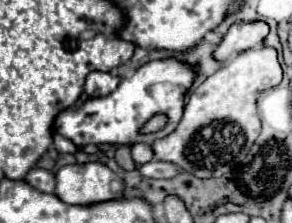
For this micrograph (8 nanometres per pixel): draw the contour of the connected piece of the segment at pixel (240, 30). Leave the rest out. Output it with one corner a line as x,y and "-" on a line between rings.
256,21
256,23
234,23
228,29
228,33
224,35
224,39
220,41
220,45
214,49
212,57
216,61
220,61
220,63
228,61
236,53
242,53
242,51
252,49
258,43
262,43
266,35
268,35
268,27
262,21

